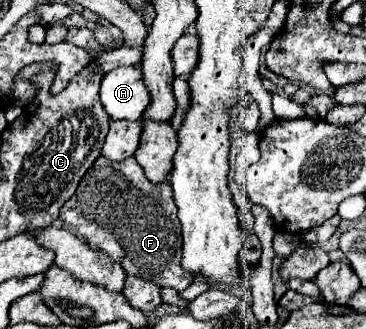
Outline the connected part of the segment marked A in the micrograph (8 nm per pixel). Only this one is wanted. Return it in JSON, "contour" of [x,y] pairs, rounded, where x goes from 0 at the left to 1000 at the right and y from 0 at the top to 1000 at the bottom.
{"contour":[[[322,204],[279,240],[273,301],[301,362],[372,368],[410,313],[383,204]]]}

